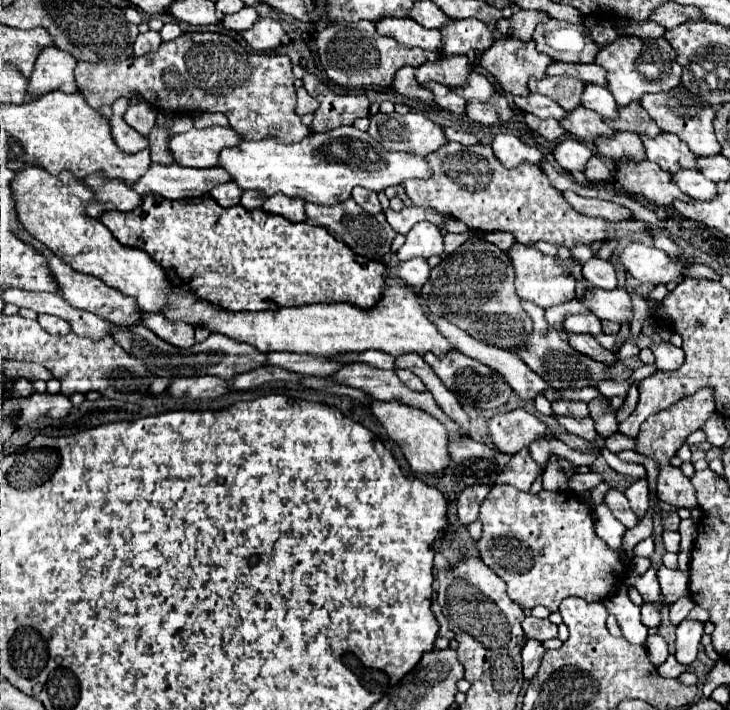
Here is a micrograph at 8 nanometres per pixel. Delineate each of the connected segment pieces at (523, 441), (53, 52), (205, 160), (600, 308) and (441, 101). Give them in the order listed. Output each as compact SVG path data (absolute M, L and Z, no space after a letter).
M514 409L508 413L494 415L488 423L488 433L492 443L508 455L516 455L522 447L532 443L542 435L550 435L548 427L540 423L534 415L526 413L524 409Z
M58 47L46 49L40 53L36 67L30 75L28 93L38 99L50 91L62 91L62 93L76 93L78 87L74 83L74 69L76 61L72 55L64 53Z
M214 125L208 129L190 129L180 137L170 139L174 161L184 167L218 167L220 151L240 145L242 137L232 127Z
M590 287L584 291L580 301L594 313L598 319L630 323L632 321L632 301L626 289L600 289Z
M426 83L424 87L434 93L434 101L436 101L442 109L446 109L446 111L450 111L450 113L456 113L456 115L464 115L464 111L466 111L466 101L464 101L460 95L452 93L452 89L448 89L448 87L440 85L440 83Z

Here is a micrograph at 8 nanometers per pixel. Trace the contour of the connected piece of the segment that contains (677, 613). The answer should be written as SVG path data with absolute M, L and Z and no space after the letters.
M684 597L684 599L678 599L672 607L670 607L670 621L674 625L678 625L682 619L686 619L686 615L690 613L690 609L694 607L694 601L690 597Z

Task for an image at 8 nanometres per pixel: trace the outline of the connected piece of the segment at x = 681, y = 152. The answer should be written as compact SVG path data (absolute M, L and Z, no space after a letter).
M662 131L656 137L640 137L646 149L646 157L658 163L664 171L676 173L678 169L696 169L696 155L676 135Z

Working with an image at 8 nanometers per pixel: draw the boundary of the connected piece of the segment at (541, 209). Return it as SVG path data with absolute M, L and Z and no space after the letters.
M448 143L444 149L430 153L426 161L432 165L434 175L424 181L412 179L404 183L406 195L418 207L430 207L442 215L460 219L468 229L514 233L516 243L522 245L546 241L570 249L574 245L606 241L606 221L572 209L562 193L550 185L546 173L536 165L522 163L518 169L510 171L500 165L492 147L464 147L460 143Z

